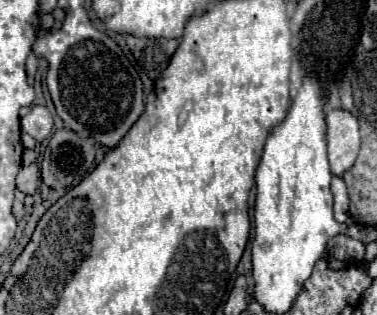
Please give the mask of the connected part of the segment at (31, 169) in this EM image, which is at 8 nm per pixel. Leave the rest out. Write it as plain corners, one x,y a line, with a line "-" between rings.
29,164
29,166
23,166
19,176
17,176
17,188
23,192
23,194
35,194
37,186
39,186
39,178
41,178
41,170
37,164

